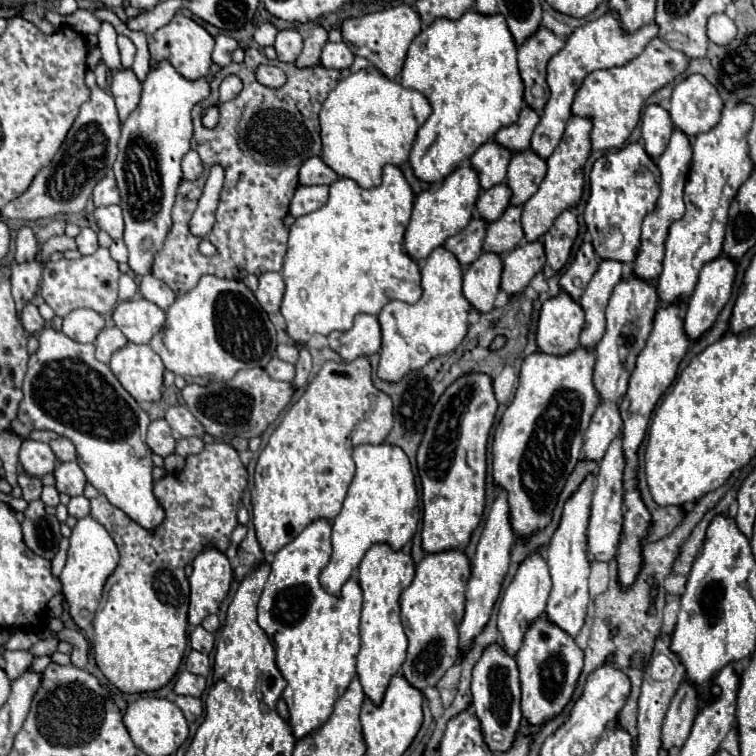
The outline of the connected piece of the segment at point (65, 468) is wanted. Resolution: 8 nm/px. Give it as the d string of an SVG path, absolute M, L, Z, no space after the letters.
M60 463L54 475L56 475L56 489L60 493L68 493L70 497L84 493L84 487L88 481L78 463Z

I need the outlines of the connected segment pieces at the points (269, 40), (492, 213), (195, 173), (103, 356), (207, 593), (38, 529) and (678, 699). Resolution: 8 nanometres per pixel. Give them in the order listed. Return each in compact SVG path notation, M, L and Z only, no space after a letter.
M260 23L254 31L254 41L260 45L260 47L268 47L274 43L274 37L276 37L278 29L272 25L272 23Z
M500 183L500 185L494 185L492 189L482 191L476 201L478 215L484 217L488 223L496 221L496 217L500 217L500 213L504 213L504 209L510 205L510 197L512 197L512 191L506 183Z
M190 149L184 155L184 159L182 159L182 171L184 171L184 179L194 181L196 177L200 177L200 173L202 173L202 161L200 161L200 157L198 157L196 151Z
M110 327L110 329L100 331L94 345L96 345L96 359L102 363L108 363L116 351L120 351L128 345L128 339L124 337L124 333L120 329Z
M206 545L198 557L192 561L192 575L190 575L190 611L188 611L188 621L190 625L200 625L202 619L210 613L216 613L220 603L224 601L224 597L228 595L230 591L230 583L232 583L232 565L228 561L228 557L218 551L214 545Z
M36 499L36 501L28 503L28 509L24 511L22 531L24 531L26 545L36 555L54 559L54 555L58 551L58 543L62 539L62 533L60 533L60 525L54 527L54 525L48 523L42 499Z
M682 683L662 725L662 747L670 751L672 747L682 747L690 735L694 717L698 713L698 691L690 683Z

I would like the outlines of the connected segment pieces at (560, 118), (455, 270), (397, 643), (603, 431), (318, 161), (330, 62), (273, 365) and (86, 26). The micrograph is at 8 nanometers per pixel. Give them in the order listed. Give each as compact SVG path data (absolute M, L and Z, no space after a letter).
M608 11L606 15L578 27L566 41L564 49L560 53L556 53L550 63L548 63L548 85L550 85L550 99L544 107L544 113L540 117L540 123L534 129L532 135L532 151L536 151L540 157L548 159L552 155L552 151L558 147L566 123L572 117L572 101L576 91L580 89L582 81L586 79L588 73L596 71L596 69L610 69L610 67L618 67L628 63L630 59L638 57L644 47L648 45L650 39L654 39L658 35L658 25L650 23L640 27L634 33L626 33L622 29L620 23L620 15L616 11Z
M438 247L422 265L422 299L414 305L390 301L382 307L378 321L382 327L382 349L378 377L400 381L406 373L424 367L430 359L456 349L468 333L468 313L472 305L462 293L462 265L446 247Z
M388 543L372 545L358 567L358 583L364 591L364 605L360 619L362 647L356 661L356 673L360 677L364 693L374 701L374 705L380 705L390 677L400 671L406 657L406 635L400 621L400 593L412 583L412 579L412 555L404 551L394 551Z
M592 417L584 433L582 457L588 461L600 461L608 445L620 435L620 431L622 431L622 425L596 425L596 417Z
M310 157L300 169L300 185L330 185L340 177L322 161L322 157Z
M328 41L322 49L320 65L324 65L326 69L346 69L352 65L352 61L354 61L354 55L344 41L340 41L340 43Z
M274 357L266 365L266 371L268 371L270 377L274 377L278 381L292 381L294 379L294 365L292 363L286 363L286 361L280 361L278 357Z
M78 9L78 11L72 13L72 15L60 15L60 13L56 13L56 11L48 11L48 13L46 13L46 19L48 19L54 27L70 25L72 29L76 29L78 33L84 33L84 35L96 35L98 29L100 29L100 21L92 15L92 11L86 11L86 9Z

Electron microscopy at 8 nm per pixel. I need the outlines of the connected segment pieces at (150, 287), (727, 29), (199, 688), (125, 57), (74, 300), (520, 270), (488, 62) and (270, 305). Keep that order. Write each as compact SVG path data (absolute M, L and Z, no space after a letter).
M150 273L142 277L140 293L142 293L144 299L156 303L156 305L158 305L160 309L164 309L164 311L166 311L166 309L174 303L174 299L176 299L174 291L172 291L168 285L164 285L160 279L156 279L154 275L150 275Z
M724 13L712 15L708 19L708 39L716 45L728 45L736 37L736 25Z
M182 671L180 677L176 679L174 691L176 695L192 695L192 697L200 697L204 693L206 687L206 679L188 671Z
M118 35L118 47L120 47L120 55L122 55L122 65L130 67L134 61L134 43L126 37L126 35Z
M100 247L94 255L86 255L74 261L70 259L46 261L40 295L54 309L58 317L66 317L70 311L78 307L88 307L98 313L108 313L118 303L118 279L120 279L118 263L110 257L108 249Z
M524 241L508 255L502 257L504 271L502 271L502 289L510 295L520 293L526 289L530 279L542 271L546 263L544 245L540 241Z
M466 11L456 21L446 17L436 19L410 43L400 83L404 87L424 93L432 105L432 115L418 129L410 153L410 165L414 169L414 175L428 183L442 181L464 159L472 157L472 153L484 141L494 139L498 129L502 129L504 125L512 125L524 103L524 81L520 77L516 61L516 43L510 35L506 19L500 13L484 15L478 11Z
M262 273L258 277L260 285L256 289L256 299L258 303L262 305L262 309L268 313L268 315L276 315L280 311L280 303L282 303L282 297L284 297L284 281L282 281L282 275L280 273Z

